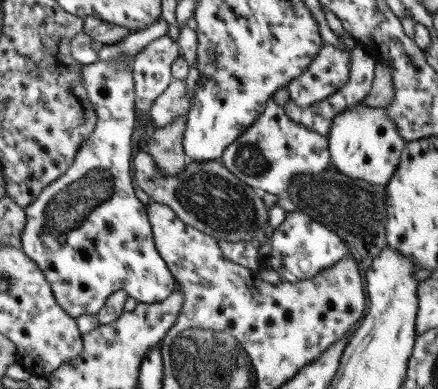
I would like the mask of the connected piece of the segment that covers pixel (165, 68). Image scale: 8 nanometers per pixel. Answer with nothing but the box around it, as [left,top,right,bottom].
[131,35,178,131]

